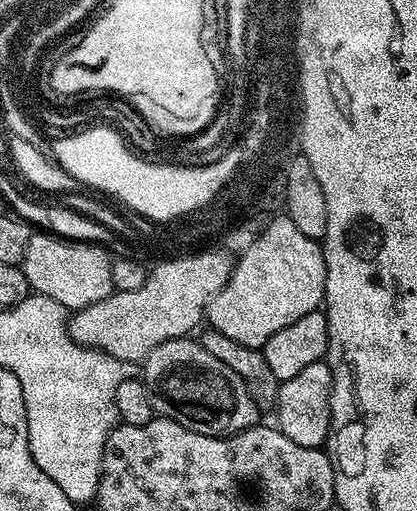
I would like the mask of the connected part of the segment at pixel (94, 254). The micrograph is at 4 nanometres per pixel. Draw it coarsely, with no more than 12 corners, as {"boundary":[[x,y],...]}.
{"boundary":[[34,233],[22,270],[75,313],[112,294],[99,243]]}

